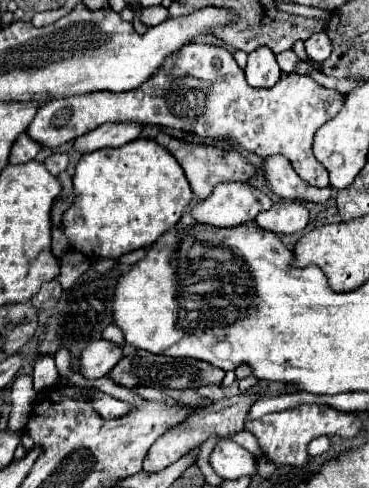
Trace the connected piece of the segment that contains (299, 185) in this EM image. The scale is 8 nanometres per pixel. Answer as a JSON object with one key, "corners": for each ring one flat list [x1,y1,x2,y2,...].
{"corners":[[271,155,265,159,265,163,261,165,271,189,287,199,287,201,313,201,313,203,325,203,331,197,331,187,325,189,317,189,311,187,307,181,303,181,291,167,291,163,287,163,287,159,283,159,283,155]]}

